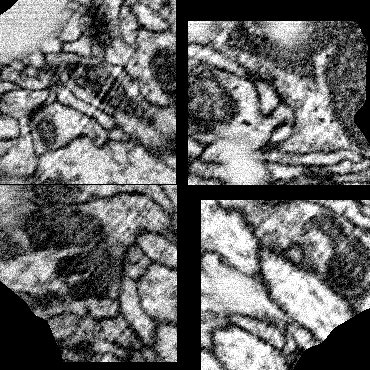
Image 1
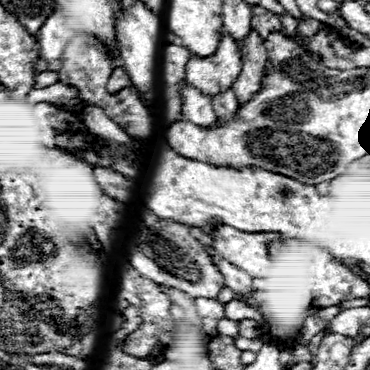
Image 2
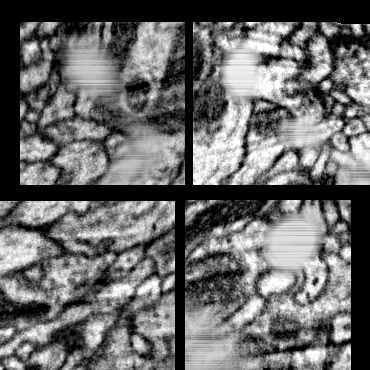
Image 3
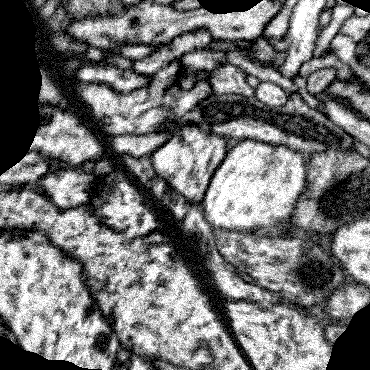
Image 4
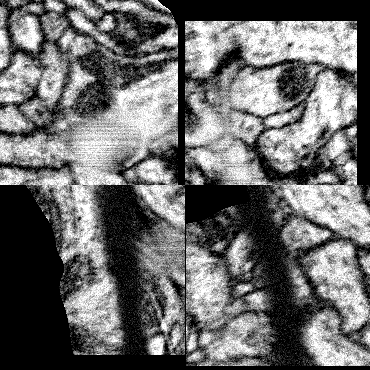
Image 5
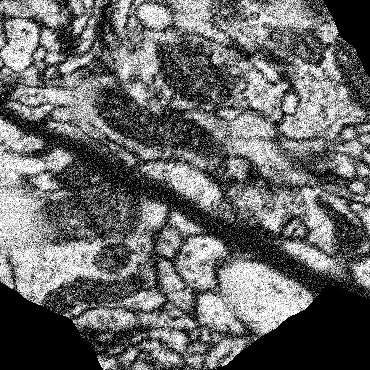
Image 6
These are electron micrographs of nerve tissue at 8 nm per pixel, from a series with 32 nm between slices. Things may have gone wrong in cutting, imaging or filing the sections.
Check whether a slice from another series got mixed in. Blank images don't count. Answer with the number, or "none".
4

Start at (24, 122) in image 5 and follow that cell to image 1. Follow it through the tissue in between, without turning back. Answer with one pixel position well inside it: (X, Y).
(166, 248)

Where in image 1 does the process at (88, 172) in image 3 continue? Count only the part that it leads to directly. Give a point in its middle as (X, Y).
(163, 287)

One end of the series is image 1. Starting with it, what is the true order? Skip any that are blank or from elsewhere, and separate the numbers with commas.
1, 3, 6, 2, 5

